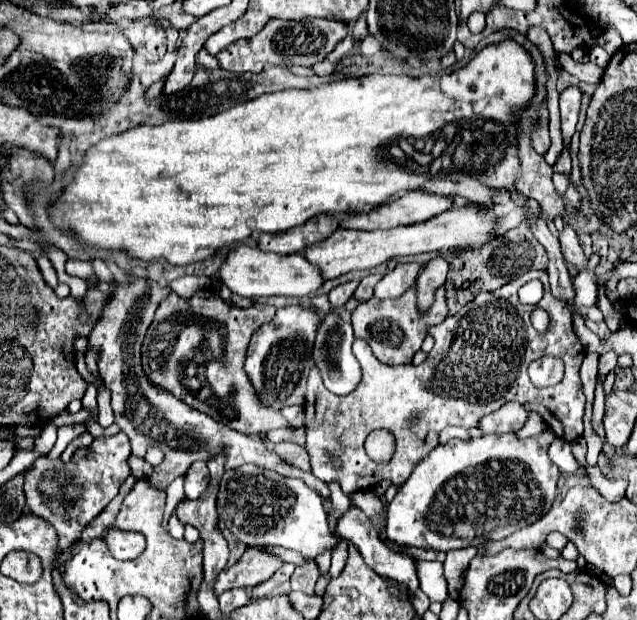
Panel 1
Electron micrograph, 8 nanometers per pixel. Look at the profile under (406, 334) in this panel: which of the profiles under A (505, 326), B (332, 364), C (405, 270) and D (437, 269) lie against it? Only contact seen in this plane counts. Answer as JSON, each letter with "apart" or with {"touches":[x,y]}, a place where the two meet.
{"A":{"touches":[377,358]},"B":{"touches":[352,330]},"C":{"touches":[394,298]},"D":{"touches":[432,297]}}

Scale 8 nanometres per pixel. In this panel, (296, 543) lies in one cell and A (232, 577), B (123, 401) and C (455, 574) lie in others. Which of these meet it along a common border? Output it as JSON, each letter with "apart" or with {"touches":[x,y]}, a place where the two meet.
{"A":{"touches":[254,545]},"B":{"touches":[279,474]},"C":"apart"}

